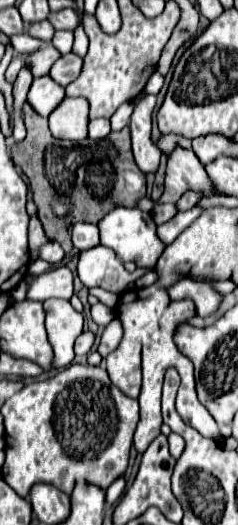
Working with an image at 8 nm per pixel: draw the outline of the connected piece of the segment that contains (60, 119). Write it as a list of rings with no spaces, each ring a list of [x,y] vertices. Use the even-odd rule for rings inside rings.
[[[65,97],[49,115],[49,129],[57,139],[83,141],[87,137],[87,115],[87,99]]]

